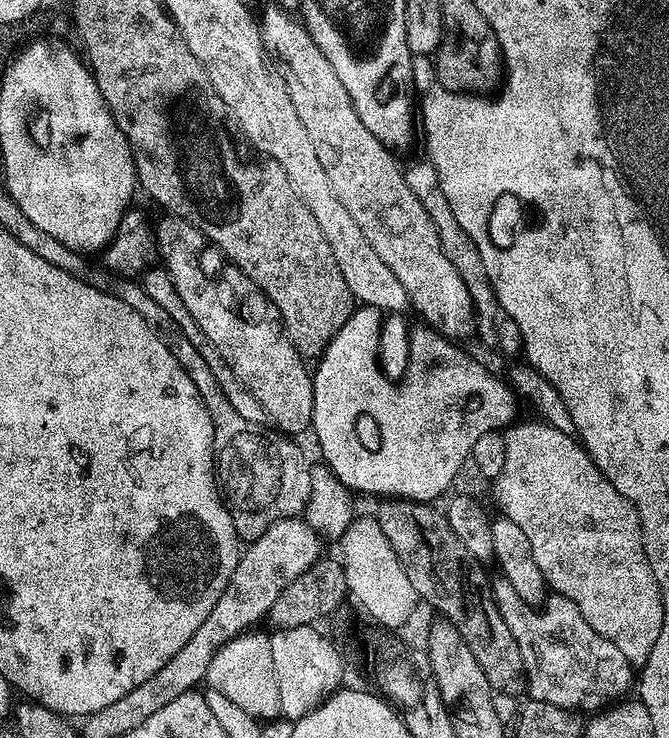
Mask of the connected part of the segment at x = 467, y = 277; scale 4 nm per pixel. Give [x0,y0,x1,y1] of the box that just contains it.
[404,158,522,356]

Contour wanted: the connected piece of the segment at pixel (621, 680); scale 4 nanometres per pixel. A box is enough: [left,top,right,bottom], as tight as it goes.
[491,578,634,714]

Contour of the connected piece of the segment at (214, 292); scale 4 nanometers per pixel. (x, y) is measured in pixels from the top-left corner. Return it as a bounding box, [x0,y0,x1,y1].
[154,219,314,437]

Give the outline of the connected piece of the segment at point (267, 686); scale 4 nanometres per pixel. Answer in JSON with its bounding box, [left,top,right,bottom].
[205,630,280,722]

